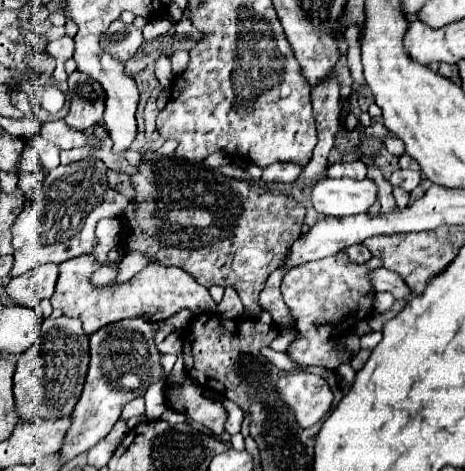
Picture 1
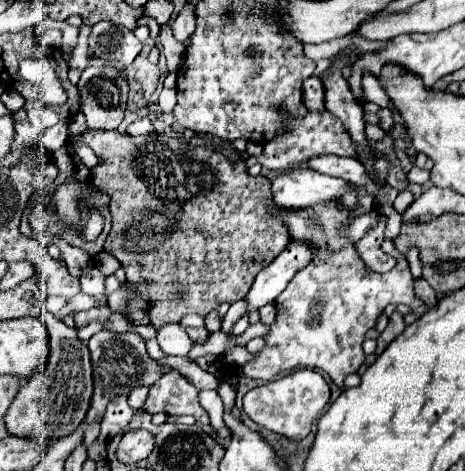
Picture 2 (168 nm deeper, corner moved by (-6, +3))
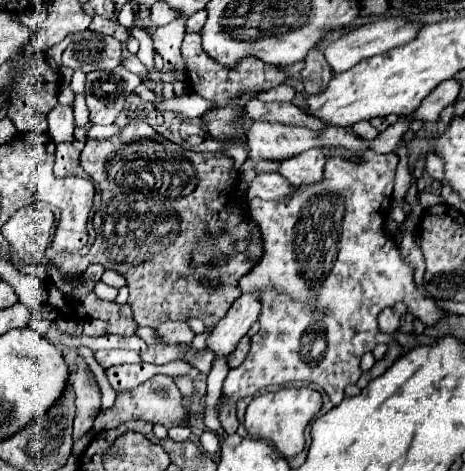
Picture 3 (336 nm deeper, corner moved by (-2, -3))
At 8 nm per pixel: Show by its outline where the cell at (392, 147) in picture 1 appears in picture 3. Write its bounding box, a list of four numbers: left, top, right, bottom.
[352,122,378,140]

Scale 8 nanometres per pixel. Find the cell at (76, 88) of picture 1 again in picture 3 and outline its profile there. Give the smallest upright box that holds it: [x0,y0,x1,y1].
[86,66,142,124]

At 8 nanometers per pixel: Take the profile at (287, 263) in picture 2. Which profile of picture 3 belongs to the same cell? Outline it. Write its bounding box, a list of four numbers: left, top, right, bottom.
[206,296,260,356]

